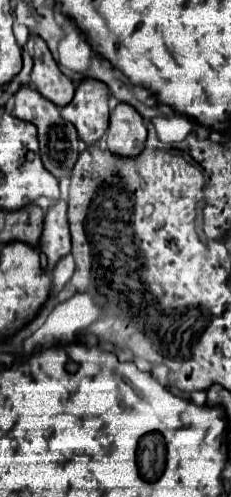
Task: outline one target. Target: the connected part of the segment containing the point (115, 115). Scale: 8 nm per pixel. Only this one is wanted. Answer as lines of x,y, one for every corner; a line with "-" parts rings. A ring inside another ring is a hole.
119,103
111,113
107,149
117,157
137,157
145,149
147,127
139,113
131,105

